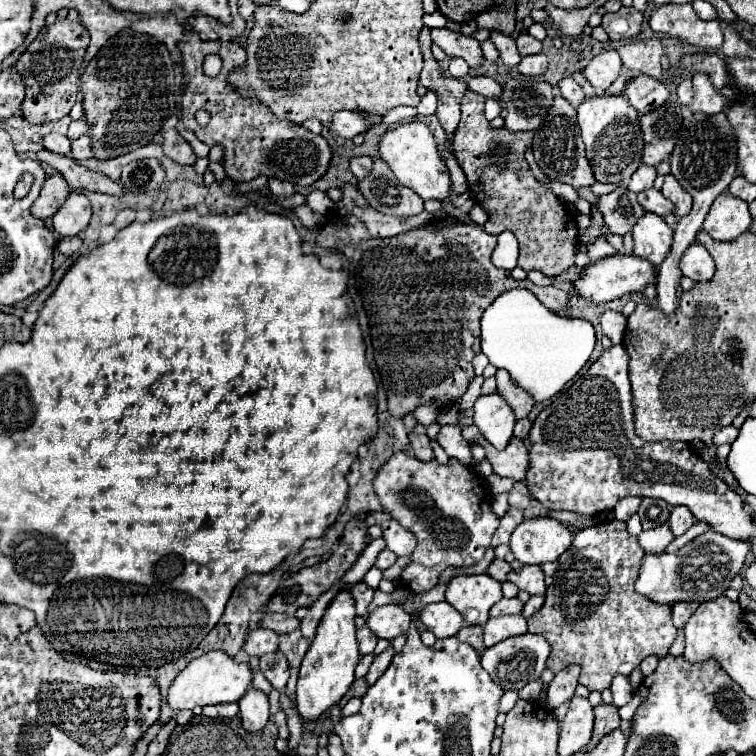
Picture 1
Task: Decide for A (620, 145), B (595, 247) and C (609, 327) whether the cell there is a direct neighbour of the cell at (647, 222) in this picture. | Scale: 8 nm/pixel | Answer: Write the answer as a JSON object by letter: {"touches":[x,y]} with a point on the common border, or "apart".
{"A":"apart","B":"apart","C":"apart"}

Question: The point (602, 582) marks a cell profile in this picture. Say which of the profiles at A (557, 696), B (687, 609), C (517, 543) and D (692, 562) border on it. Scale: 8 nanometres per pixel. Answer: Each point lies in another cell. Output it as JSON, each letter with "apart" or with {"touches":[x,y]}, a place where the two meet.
{"A":{"touches":[568,666]},"B":{"touches":[672,618]},"C":{"touches":[568,546]},"D":{"touches":[643,593]}}

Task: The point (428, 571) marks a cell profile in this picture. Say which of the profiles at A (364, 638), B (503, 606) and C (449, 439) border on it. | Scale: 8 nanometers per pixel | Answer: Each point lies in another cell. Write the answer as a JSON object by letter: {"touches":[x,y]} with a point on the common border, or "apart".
{"A":"apart","B":"apart","C":{"touches":[460,461]}}

